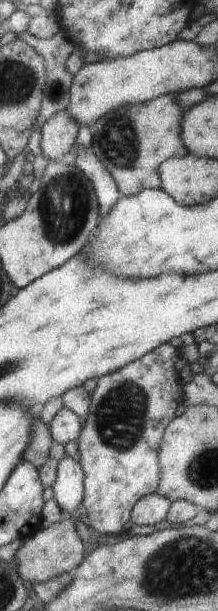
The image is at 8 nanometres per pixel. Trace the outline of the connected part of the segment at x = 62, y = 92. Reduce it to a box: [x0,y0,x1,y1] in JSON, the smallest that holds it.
[17,29,80,130]

